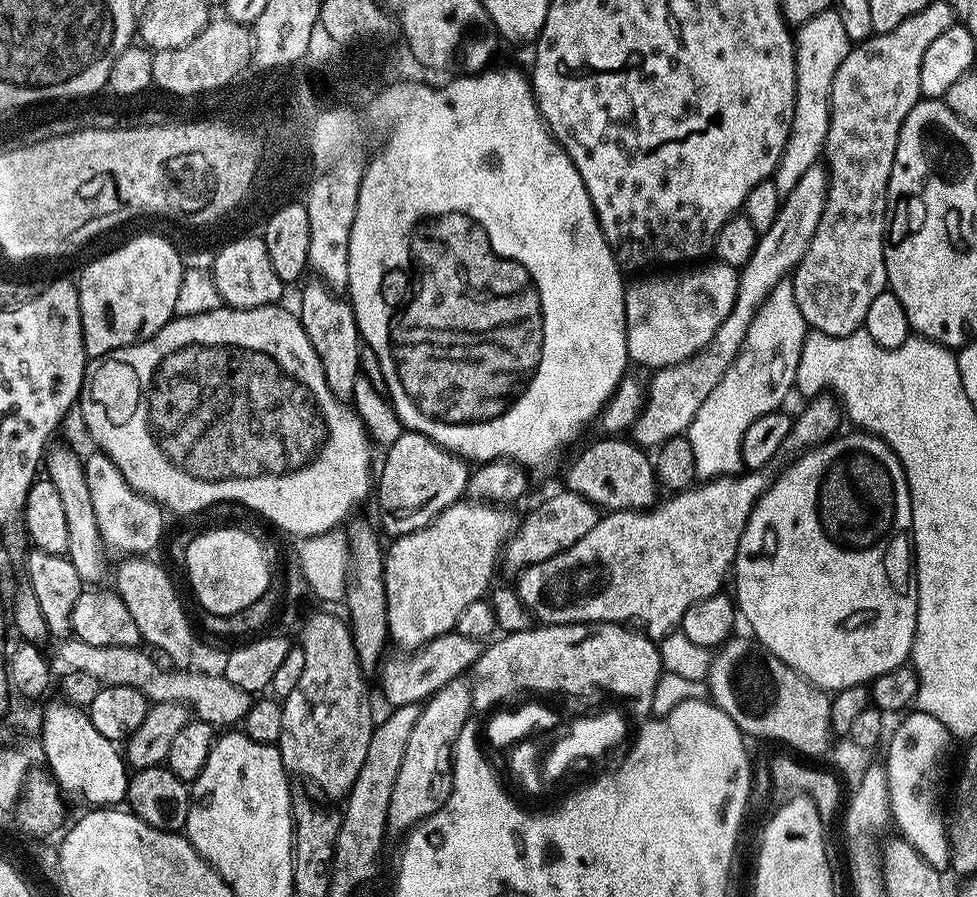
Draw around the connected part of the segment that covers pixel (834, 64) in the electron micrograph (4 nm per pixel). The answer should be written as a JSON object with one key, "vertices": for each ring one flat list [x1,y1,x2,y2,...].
{"vertices":[[835,10,818,14,810,18,810,22,799,25,794,43,796,46,796,105,788,141,774,173,776,185,782,194,794,190,794,186,798,186,798,178,802,178,802,174,806,174,806,170,815,167,821,159,830,126,830,94,834,74,838,74,838,66,842,66,842,58,846,58,850,47,845,27,842,26,842,21]]}

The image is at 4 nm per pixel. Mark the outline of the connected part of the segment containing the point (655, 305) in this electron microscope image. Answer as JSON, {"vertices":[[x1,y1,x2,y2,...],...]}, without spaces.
{"vertices":[[711,262,692,266,689,272,684,270,668,270,665,276,652,276,644,274,641,280,627,285,624,290,624,309,626,310,626,346,628,358,633,365,641,364,647,370,665,368,671,364,682,362,690,358,698,350,702,350,714,338,718,326,726,322,730,310,736,301,740,277,737,269,728,264]]}

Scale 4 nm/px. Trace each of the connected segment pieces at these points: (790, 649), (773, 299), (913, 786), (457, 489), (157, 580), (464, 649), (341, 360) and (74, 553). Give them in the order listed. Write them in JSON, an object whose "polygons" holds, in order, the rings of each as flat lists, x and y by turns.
{"polygons":[[[852,430,849,436,837,434,825,444,818,444,807,452,801,452,774,483,760,495,746,522,746,530,738,542,734,580,734,599,746,623,752,627,751,635,760,641,786,666,806,677,810,683,825,690,849,688,855,684,868,684,882,674,901,667,912,655,912,643,916,640,916,582,914,579,914,553,912,550,912,511,908,479,902,470,902,462,885,440,879,440,863,430]],[[791,279,780,280,754,314,754,322,750,322,750,330,746,330,746,338,734,362,726,374,722,374,722,382,710,390,706,402,702,402,698,414,694,414,694,422,688,427,686,435,694,450,694,466,701,481,735,476,744,468,742,434,746,434,754,418,777,411,788,391,793,391,798,358,809,331,802,310,798,310]],[[912,710,904,718,905,720,893,732,891,729,886,740,886,745,888,744,886,771,888,774,888,797,892,803,892,818,895,827,900,827,899,835,907,840,910,846,914,846,914,850,918,850,918,854,925,862,934,869,944,870,949,867,948,829,946,827,946,808,945,805,943,808,940,803,943,800,945,803,946,800,944,775,948,772,948,755,952,752,954,737,951,732,946,730,946,726,942,726,942,722,938,722,938,718,925,712]],[[401,431,398,442,387,445,384,456,384,465,379,465,378,479,374,484,374,500,376,496,376,512,380,515,379,527,389,532,389,537,405,536,422,526,426,526,442,510,457,503,467,493,469,465,464,457,457,456,455,452,448,452,440,444,426,438,417,432]],[[132,556,121,560,124,561,121,562,120,569,117,572,115,569,114,572,114,580,116,576,114,591,122,598,122,602,126,602,130,618,134,618,134,623,138,625,141,641,145,645,148,643,148,646,170,654,172,663,177,669,187,669,194,643,192,624,184,613,184,604,180,601,167,570,162,565,155,564,152,558,144,556]],[[455,630,434,638,423,648,397,651,397,656,389,655,378,669,380,692,389,700,389,705,397,708,407,704,423,705,428,697,442,690,442,686,461,679,471,669,481,651,481,641,466,638]],[[312,278,300,292,298,315,300,324,306,330,322,362,322,374,326,374,330,390,341,402,347,401,354,390,354,382,362,375,360,368,362,337,356,324,356,315,352,313,351,303,343,295,333,292,323,280]],[[53,443,47,449,46,455,42,461,43,471,46,473,46,478,50,482,54,482,54,487,57,488,58,494,62,501,62,506,66,513,66,527,68,527,68,550,67,558,70,562,74,562,74,570,78,570,78,578,82,578,85,585,100,586,104,579,109,579,110,568,108,572,108,560,106,549,102,542,102,534,98,530,98,520,94,518,94,502,90,499,90,486,86,483,86,470,84,469,84,461,81,453,76,453,74,449,67,448,64,444]]]}

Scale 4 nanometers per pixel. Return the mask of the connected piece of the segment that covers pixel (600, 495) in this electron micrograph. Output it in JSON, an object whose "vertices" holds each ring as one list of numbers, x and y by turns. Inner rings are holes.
{"vertices":[[628,438,596,439,600,440,582,449,576,461,569,466,567,491,576,492,597,508,608,512,630,512,653,507,658,500,653,457]]}

